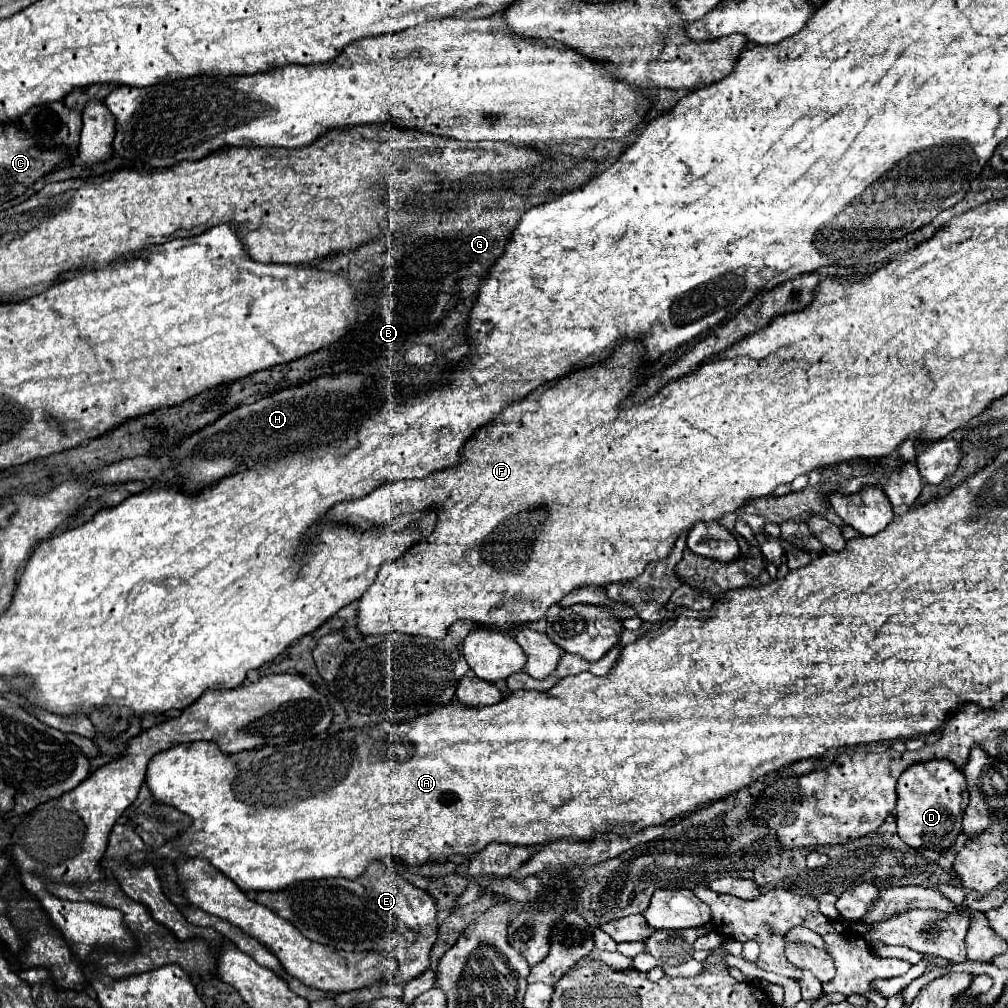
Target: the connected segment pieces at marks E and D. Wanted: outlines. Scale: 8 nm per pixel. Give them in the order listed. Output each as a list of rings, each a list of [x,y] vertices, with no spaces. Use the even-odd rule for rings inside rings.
[[[371,863],[365,875],[353,881],[349,879],[305,881],[281,893],[257,893],[255,901],[269,907],[289,923],[293,923],[311,941],[333,945],[335,949],[341,951],[383,951],[393,955],[397,959],[399,971],[403,971],[403,979],[399,979],[397,973],[391,979],[391,983],[395,985],[401,987],[407,985],[407,981],[417,979],[431,965],[431,947],[439,931],[435,899],[427,891],[417,889],[401,875],[391,871],[385,863]],[[347,899],[351,899],[349,903],[355,905],[347,905],[345,903]],[[323,903],[327,905],[325,909],[321,907]],[[303,905],[307,905],[307,909],[303,909]]]
[[[947,759],[911,765],[897,783],[897,833],[909,847],[933,851],[951,849],[961,833],[961,815],[967,807],[967,783],[959,767]]]

